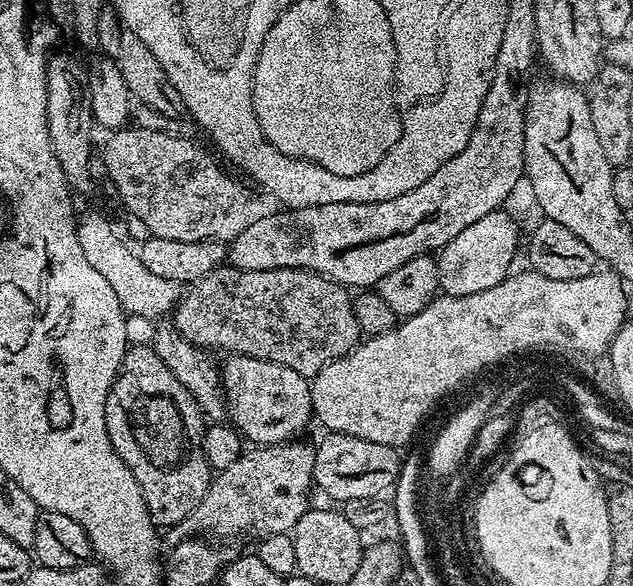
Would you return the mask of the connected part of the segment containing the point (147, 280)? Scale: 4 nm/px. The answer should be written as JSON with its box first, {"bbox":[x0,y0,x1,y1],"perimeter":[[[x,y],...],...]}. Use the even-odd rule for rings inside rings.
{"bbox":[75,210,181,319],"perimeter":[[[95,210],[88,214],[80,213],[75,231],[77,240],[81,240],[81,252],[85,252],[85,260],[89,260],[96,272],[105,276],[105,281],[113,287],[113,293],[128,315],[136,314],[154,319],[157,314],[170,315],[174,311],[181,297],[180,287],[161,280],[161,276],[153,276],[153,272],[149,272],[145,264],[141,264],[138,253],[132,247],[130,250],[111,231],[111,222],[105,215],[98,214]]]}

